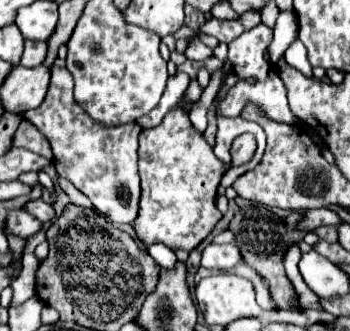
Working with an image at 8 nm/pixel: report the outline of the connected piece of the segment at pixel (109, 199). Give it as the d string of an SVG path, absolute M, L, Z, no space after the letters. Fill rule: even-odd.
M52 66L52 82L44 102L24 114L52 144L54 152L54 168L58 176L68 178L82 194L90 198L94 208L104 214L112 224L132 224L138 214L138 198L140 198L140 176L138 176L138 134L140 126L136 122L120 124L120 126L104 126L90 118L80 104L74 100L74 80L66 68Z

